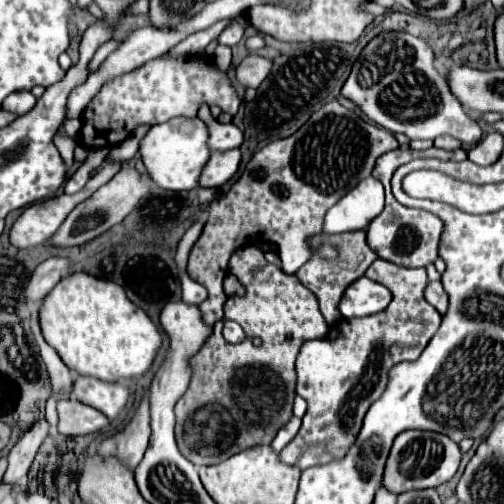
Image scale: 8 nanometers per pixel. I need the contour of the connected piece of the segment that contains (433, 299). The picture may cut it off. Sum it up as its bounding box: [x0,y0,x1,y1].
[424,280,448,314]

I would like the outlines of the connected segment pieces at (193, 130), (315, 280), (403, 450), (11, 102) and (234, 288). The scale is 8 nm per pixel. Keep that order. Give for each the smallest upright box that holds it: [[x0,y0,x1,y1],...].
[[140,116,210,190],[296,230,378,324],[382,430,462,494],[2,92,36,116],[224,274,246,296]]

